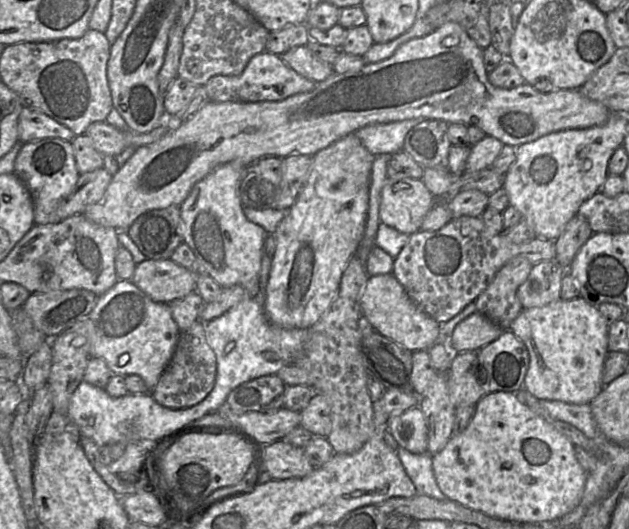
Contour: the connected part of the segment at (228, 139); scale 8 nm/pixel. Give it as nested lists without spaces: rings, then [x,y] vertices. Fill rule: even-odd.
[[[446,22],[424,37],[403,43],[388,59],[365,64],[357,71],[333,73],[324,81],[318,82],[310,92],[299,93],[281,101],[205,103],[184,122],[173,125],[158,141],[136,148],[133,155],[112,176],[103,199],[90,205],[83,215],[96,224],[123,231],[148,211],[171,205],[180,206],[194,185],[220,165],[232,163],[247,167],[269,156],[313,156],[368,125],[415,118],[436,119],[448,124],[476,126],[504,145],[519,147],[550,133],[603,125],[611,114],[605,105],[585,97],[578,89],[542,93],[527,83],[513,89],[493,86],[484,67],[483,49],[459,24]]]

